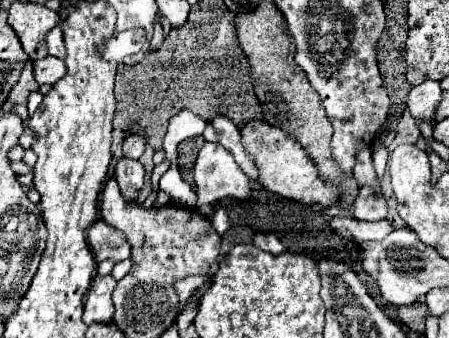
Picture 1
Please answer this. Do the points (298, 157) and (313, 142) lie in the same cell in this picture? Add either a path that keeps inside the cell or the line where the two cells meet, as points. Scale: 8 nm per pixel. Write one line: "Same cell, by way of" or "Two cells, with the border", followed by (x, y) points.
Two cells, with the border (274, 126), (296, 136), (296, 140), (301, 143), (307, 150), (307, 153), (309, 153), (310, 158), (317, 164), (322, 178), (325, 178), (329, 183)

